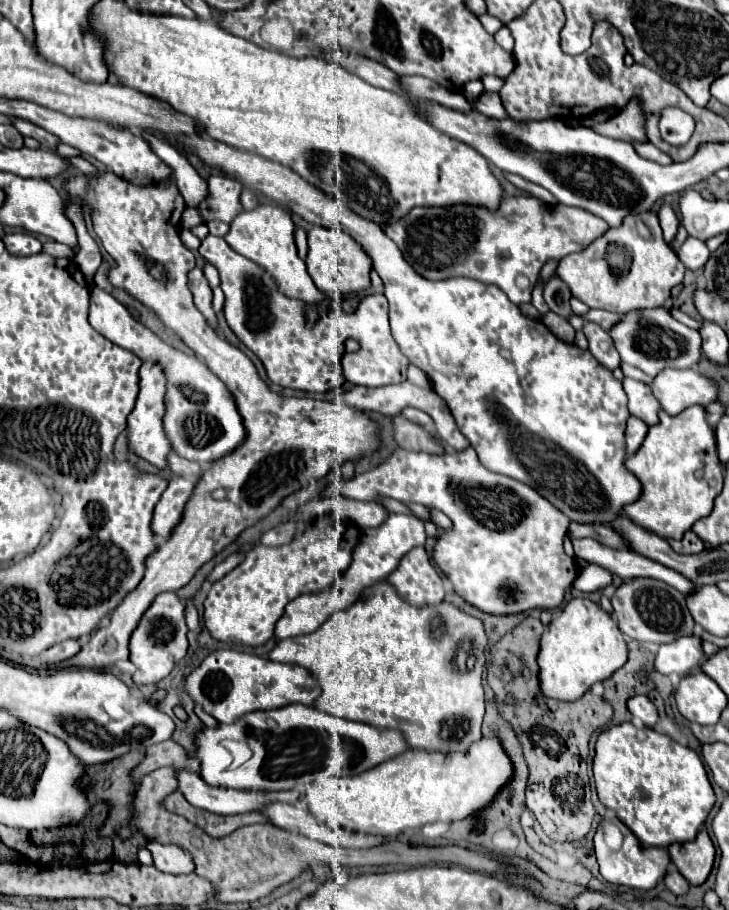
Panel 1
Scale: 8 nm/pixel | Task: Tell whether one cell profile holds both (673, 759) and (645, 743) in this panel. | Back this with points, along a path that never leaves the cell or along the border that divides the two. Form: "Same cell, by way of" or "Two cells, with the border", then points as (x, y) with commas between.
Same cell, by way of (670, 755), (659, 755)

